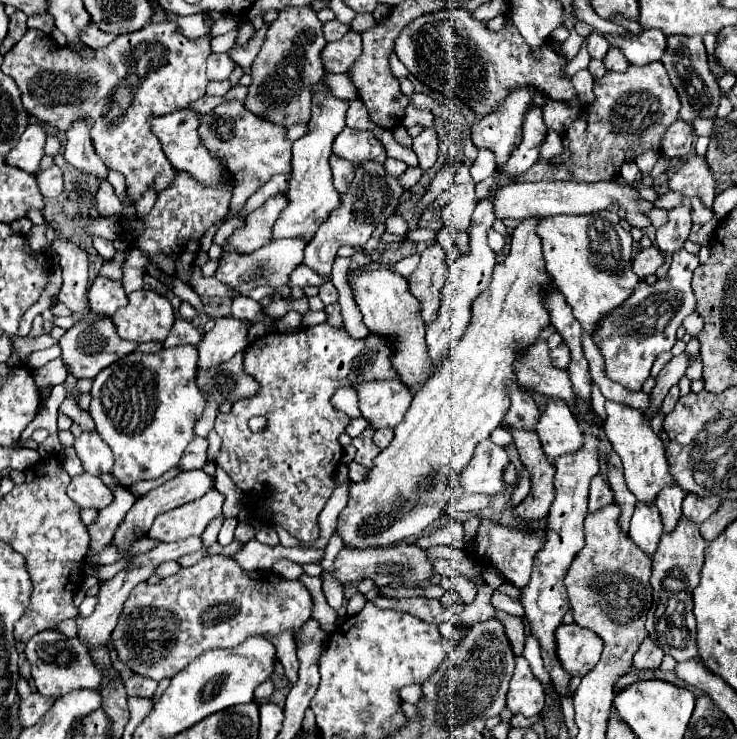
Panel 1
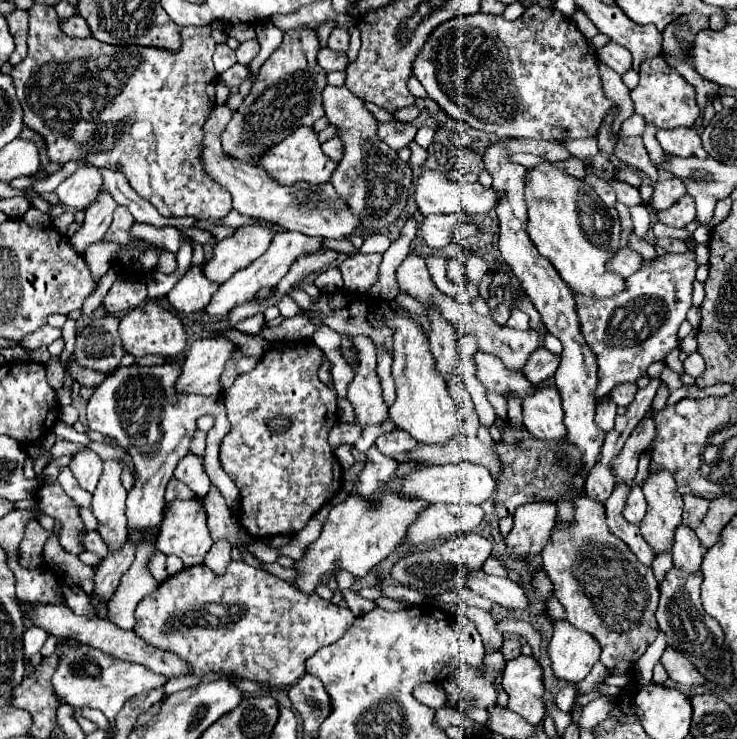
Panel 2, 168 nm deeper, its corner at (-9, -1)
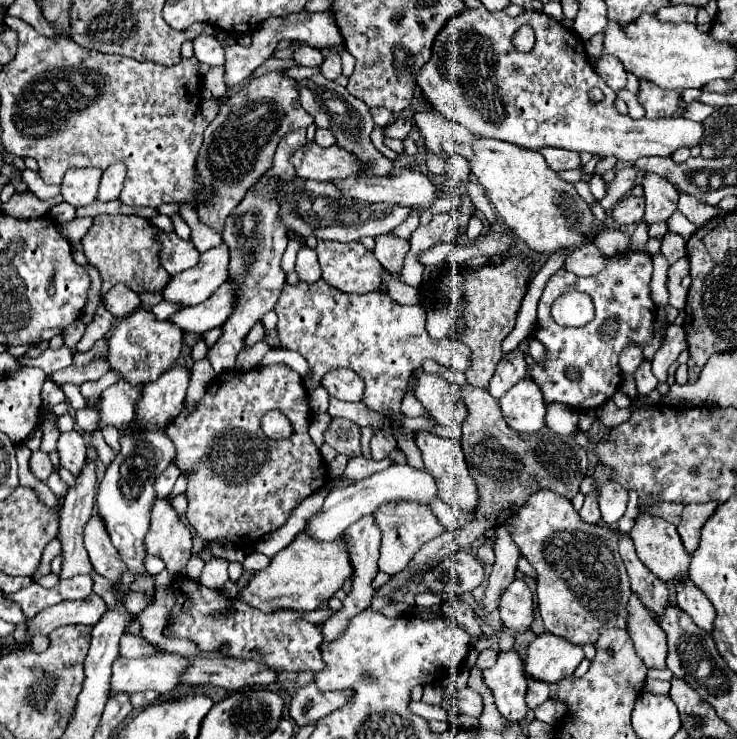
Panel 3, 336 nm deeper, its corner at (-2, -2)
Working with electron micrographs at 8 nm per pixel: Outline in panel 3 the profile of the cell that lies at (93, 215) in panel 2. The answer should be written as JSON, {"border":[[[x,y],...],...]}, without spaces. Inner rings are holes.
{"border":[[[116,163],[110,165],[104,175],[102,175],[102,183],[100,183],[100,191],[98,191],[98,199],[100,201],[112,201],[118,199],[120,191],[122,191],[122,183],[126,179],[126,169],[124,163]]]}

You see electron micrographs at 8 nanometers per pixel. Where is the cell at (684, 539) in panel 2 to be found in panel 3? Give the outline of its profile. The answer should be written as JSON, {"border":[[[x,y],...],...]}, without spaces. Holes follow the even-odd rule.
{"border":[[[686,581],[686,585],[676,585],[676,591],[678,591],[678,607],[686,611],[700,629],[712,633],[716,611],[712,609],[712,603],[706,599],[706,595],[692,581]]]}

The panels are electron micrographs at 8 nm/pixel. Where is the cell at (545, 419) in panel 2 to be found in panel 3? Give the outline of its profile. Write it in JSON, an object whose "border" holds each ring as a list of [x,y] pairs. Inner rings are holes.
{"border":[[[528,377],[508,389],[508,393],[498,399],[498,403],[508,425],[520,433],[536,433],[546,425],[544,397],[538,385]]]}

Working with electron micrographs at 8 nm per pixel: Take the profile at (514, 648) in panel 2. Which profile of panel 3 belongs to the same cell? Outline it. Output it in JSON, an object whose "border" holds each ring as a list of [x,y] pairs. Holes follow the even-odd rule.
{"border":[[[484,649],[480,655],[478,655],[478,659],[476,659],[476,667],[478,669],[488,669],[488,667],[492,667],[496,663],[496,651],[494,649]]]}

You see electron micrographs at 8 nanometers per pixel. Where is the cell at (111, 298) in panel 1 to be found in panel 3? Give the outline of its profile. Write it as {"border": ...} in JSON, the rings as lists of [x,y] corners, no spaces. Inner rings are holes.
{"border":[[[122,283],[112,287],[106,295],[106,309],[118,319],[130,315],[136,307],[140,307],[140,295]]]}

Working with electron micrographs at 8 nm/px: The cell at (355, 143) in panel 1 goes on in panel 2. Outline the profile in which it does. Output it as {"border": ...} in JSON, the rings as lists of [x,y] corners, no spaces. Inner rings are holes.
{"border":[[[385,122],[377,126],[379,140],[385,142],[395,152],[407,148],[409,142],[415,138],[415,132],[417,128],[413,124],[403,124],[403,122]]]}

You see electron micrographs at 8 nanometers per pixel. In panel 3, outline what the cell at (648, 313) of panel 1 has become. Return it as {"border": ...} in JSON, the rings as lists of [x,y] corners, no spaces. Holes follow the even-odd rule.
{"border":[[[626,251],[608,257],[606,269],[602,269],[592,277],[578,277],[564,269],[560,269],[556,275],[550,277],[538,301],[538,321],[536,321],[536,331],[532,335],[544,345],[546,357],[544,361],[532,363],[528,371],[530,379],[536,381],[536,385],[540,385],[540,391],[544,393],[544,403],[556,401],[570,405],[574,409],[596,409],[610,399],[612,389],[616,391],[620,383],[620,367],[618,367],[620,351],[628,343],[644,345],[646,341],[652,339],[656,305],[650,297],[650,277],[652,277],[652,257],[640,251]],[[568,291],[588,293],[596,309],[594,319],[578,329],[560,327],[554,323],[550,315],[552,303]],[[566,365],[574,365],[582,373],[582,379],[580,381],[566,379],[564,375]]]}

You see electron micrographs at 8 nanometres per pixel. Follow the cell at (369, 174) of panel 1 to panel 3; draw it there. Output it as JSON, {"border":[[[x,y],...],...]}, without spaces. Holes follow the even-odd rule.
{"border":[[[312,75],[310,79],[300,79],[300,81],[296,81],[296,87],[300,93],[300,103],[314,117],[314,123],[318,127],[330,129],[340,147],[352,151],[360,161],[366,163],[366,171],[362,171],[360,175],[390,175],[392,173],[394,163],[390,159],[386,159],[370,141],[374,121],[372,121],[372,115],[370,115],[370,109],[366,103],[352,97],[346,87],[340,87],[338,83],[328,81],[322,75]]]}

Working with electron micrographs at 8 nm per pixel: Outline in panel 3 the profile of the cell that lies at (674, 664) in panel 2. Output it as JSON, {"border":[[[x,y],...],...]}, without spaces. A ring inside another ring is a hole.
{"border":[[[638,593],[628,599],[628,635],[646,667],[666,667],[666,633],[652,613],[642,605]]]}

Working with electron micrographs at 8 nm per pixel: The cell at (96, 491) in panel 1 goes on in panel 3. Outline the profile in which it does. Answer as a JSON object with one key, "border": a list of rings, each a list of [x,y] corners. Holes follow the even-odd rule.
{"border":[[[76,429],[62,433],[58,437],[58,455],[60,455],[60,465],[66,467],[68,471],[72,471],[72,475],[78,475],[82,471],[82,467],[86,465],[86,443],[82,433],[78,433]]]}

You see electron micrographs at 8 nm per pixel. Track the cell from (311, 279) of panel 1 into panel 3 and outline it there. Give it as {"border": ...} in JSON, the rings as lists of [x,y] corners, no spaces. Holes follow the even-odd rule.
{"border":[[[162,301],[162,303],[158,303],[158,305],[152,307],[152,313],[154,313],[158,319],[170,319],[172,313],[176,313],[178,309],[180,309],[180,305],[176,305],[176,303],[168,303],[168,301]]]}

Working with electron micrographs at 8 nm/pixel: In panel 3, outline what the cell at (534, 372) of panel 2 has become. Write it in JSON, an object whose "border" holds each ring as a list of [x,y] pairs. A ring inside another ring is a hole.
{"border":[[[514,349],[502,357],[500,365],[496,365],[496,373],[492,375],[492,379],[488,383],[488,393],[492,397],[500,399],[504,395],[504,391],[508,391],[512,385],[522,381],[526,375],[528,375],[526,357],[520,349]]]}

